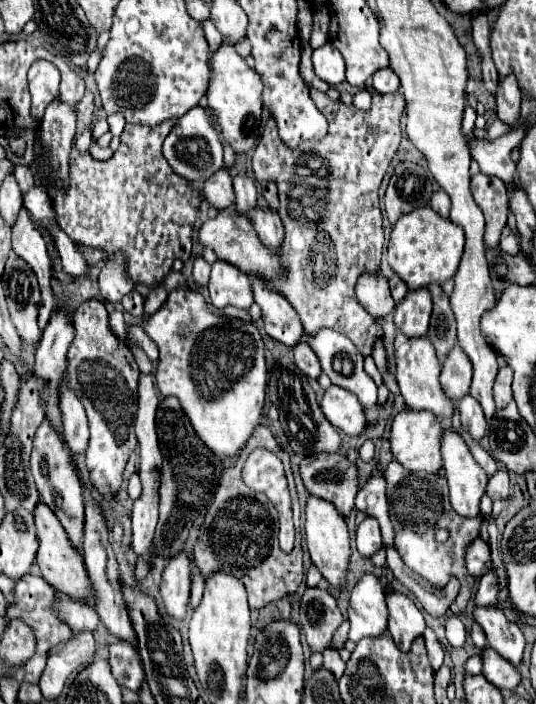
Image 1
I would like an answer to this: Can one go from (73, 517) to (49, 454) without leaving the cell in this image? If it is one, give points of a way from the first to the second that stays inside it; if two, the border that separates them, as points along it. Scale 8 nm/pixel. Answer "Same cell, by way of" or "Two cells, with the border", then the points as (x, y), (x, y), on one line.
Same cell, by way of (59, 481)

